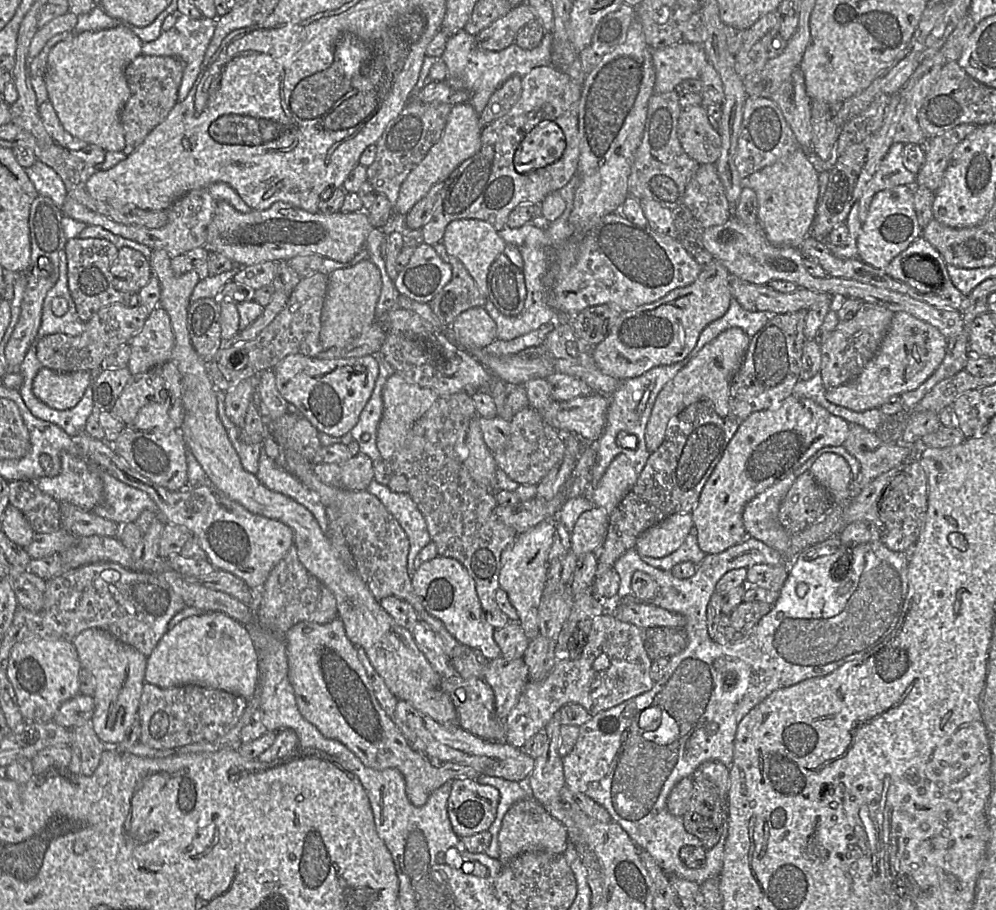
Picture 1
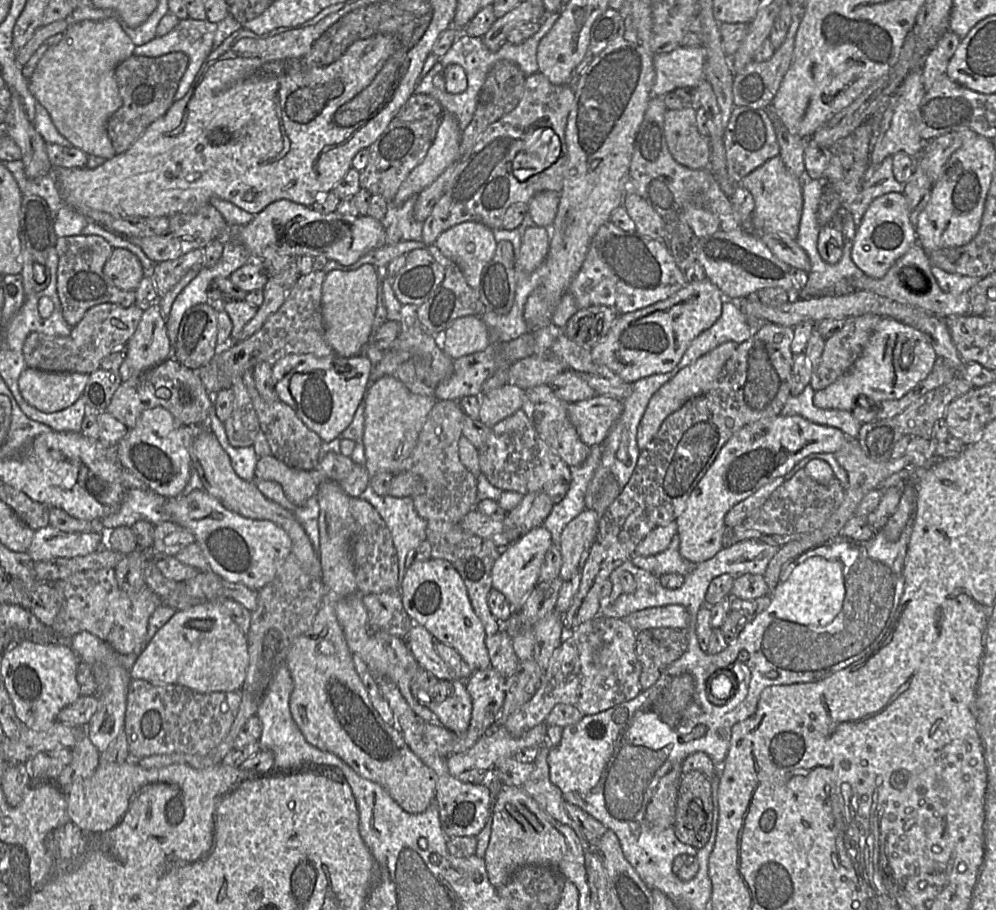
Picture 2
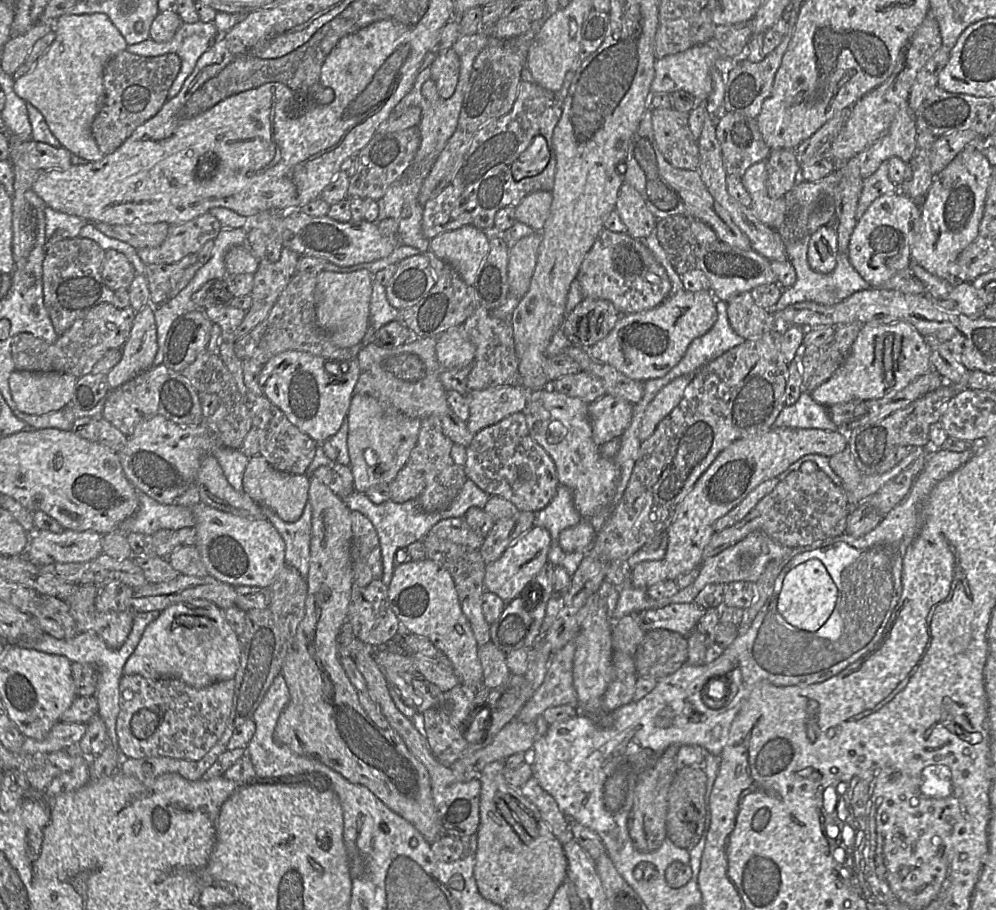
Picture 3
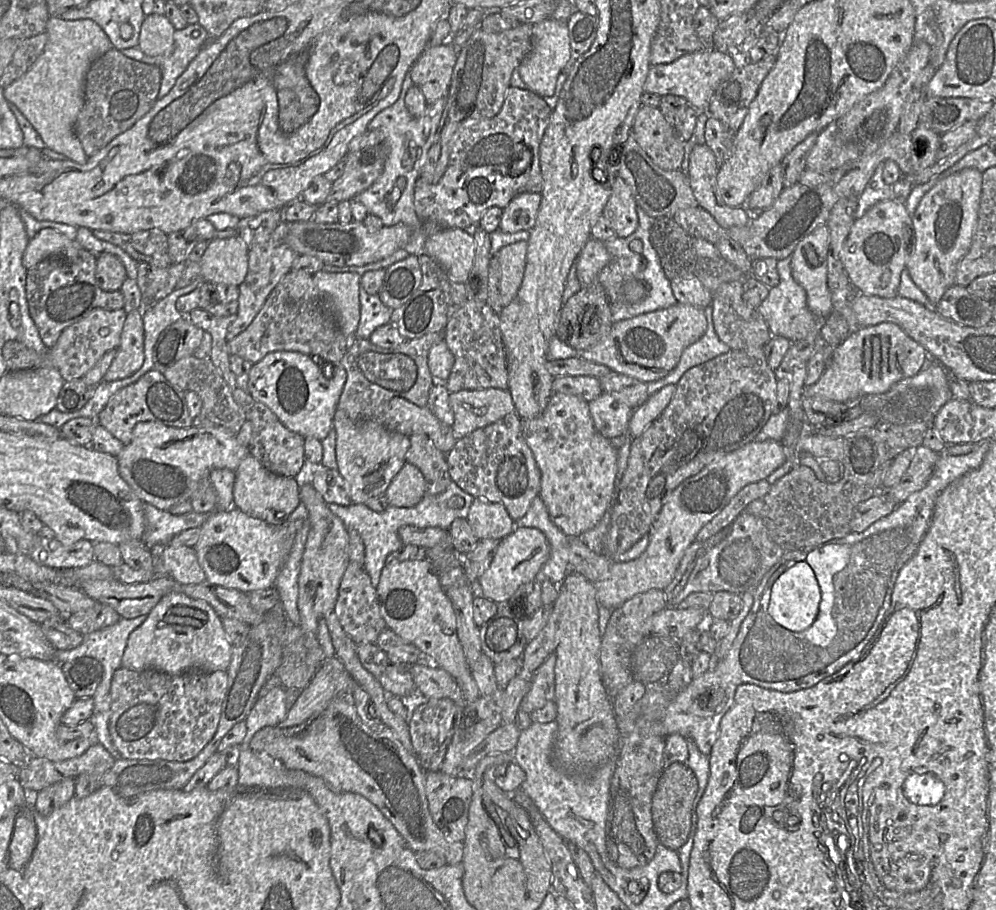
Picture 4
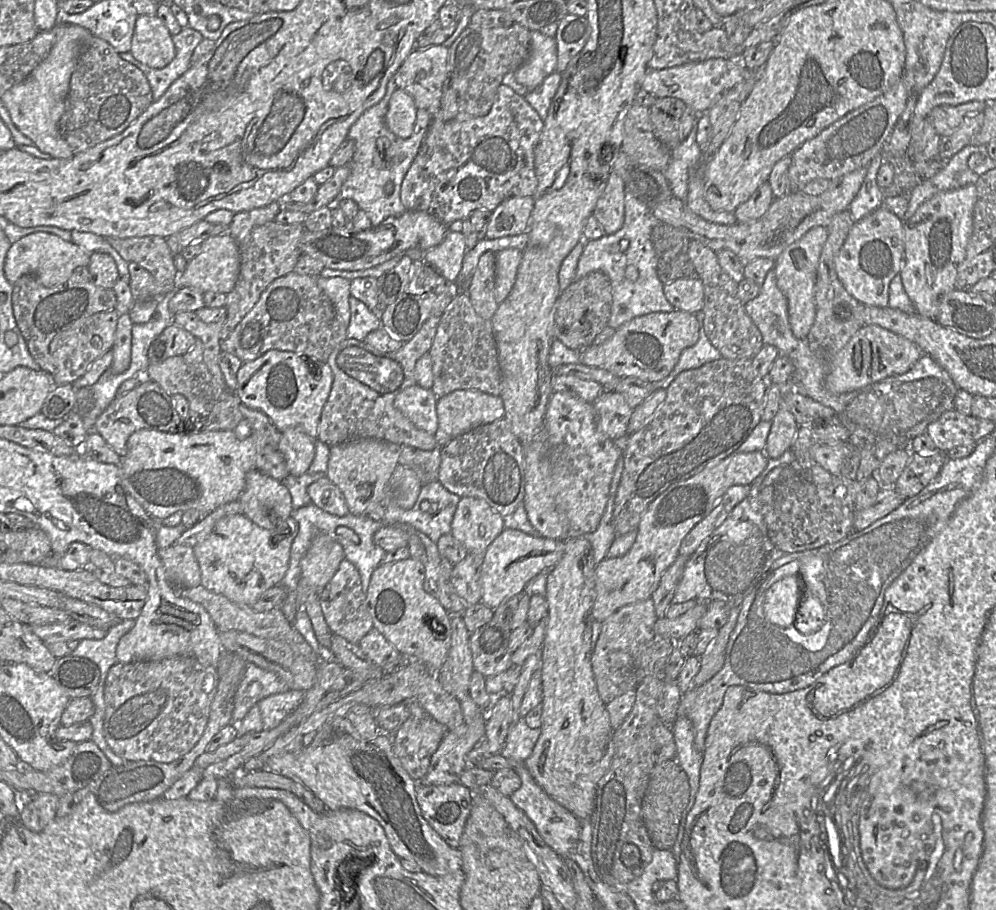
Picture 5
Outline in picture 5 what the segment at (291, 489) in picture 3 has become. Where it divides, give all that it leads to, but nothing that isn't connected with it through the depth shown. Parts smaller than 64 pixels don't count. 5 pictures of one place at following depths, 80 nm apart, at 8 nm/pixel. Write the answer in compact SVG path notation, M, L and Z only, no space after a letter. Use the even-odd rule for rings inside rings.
M256 468L246 475L245 488L238 502L242 514L249 517L254 523L268 527L270 530L287 526L288 517L293 512L292 498L283 480L276 480Z

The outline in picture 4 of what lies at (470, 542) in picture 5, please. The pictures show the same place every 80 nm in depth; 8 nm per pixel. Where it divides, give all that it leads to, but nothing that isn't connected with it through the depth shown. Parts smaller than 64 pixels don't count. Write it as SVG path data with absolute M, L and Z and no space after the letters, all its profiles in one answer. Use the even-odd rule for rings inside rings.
M476 498L469 507L466 520L479 540L502 540L516 528L516 521L502 504Z

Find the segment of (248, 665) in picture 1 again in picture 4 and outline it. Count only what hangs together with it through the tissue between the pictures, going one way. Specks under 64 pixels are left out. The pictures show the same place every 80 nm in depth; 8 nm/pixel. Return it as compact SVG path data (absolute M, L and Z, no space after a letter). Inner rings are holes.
M171 592L157 603L146 620L129 635L122 656L122 666L131 670L155 669L170 675L195 670L226 671L231 662L232 648L223 628L222 619L208 603L190 598L182 592Z

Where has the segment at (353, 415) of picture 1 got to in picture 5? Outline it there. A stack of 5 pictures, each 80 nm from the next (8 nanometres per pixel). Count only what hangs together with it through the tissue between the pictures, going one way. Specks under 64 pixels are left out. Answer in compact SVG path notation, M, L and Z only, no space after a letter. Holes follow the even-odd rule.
M271 349L253 361L244 362L237 372L234 394L240 403L265 413L279 430L298 426L316 439L321 413L333 384L333 372L326 362L319 361L322 370L318 377L307 357Z

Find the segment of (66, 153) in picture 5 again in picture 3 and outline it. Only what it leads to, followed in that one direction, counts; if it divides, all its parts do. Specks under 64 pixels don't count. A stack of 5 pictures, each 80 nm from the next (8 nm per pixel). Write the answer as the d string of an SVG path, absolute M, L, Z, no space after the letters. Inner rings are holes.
M103 13L62 15L54 21L52 32L55 34L55 40L31 69L15 80L14 92L42 113L61 147L87 162L99 161L104 154L97 146L91 126L105 98L103 72L107 62L119 52L126 50L128 44L110 18Z

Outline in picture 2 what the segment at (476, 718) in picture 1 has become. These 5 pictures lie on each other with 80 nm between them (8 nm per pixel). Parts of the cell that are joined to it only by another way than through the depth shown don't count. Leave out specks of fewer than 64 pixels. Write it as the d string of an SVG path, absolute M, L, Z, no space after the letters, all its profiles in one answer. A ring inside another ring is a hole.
M419 668L411 681L413 697L428 707L436 717L436 723L456 734L464 734L470 726L472 699L466 689L466 681L438 679Z

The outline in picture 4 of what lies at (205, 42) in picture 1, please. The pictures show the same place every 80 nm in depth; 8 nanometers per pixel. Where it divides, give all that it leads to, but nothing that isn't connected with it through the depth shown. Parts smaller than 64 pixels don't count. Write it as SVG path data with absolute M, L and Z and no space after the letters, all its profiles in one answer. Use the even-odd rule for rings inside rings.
M199 23L188 24L185 28L175 30L173 33L174 50L168 56L147 56L137 46L121 51L129 58L160 67L162 71L158 93L160 99L172 89L179 76L199 54L208 36L206 29Z

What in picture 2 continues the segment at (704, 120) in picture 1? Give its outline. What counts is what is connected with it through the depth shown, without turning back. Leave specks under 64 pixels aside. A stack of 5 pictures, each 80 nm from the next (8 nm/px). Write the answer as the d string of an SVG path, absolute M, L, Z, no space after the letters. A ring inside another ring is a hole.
M696 108L668 109L664 116L664 132L672 157L691 169L708 169L710 142L698 131Z

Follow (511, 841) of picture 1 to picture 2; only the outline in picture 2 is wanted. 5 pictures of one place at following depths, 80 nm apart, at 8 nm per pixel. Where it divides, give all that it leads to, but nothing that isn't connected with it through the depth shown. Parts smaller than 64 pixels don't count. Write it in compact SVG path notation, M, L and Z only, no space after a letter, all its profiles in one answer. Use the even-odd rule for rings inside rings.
M503 783L494 797L490 820L491 835L483 859L488 879L495 888L506 884L514 871L525 865L558 869L566 853L565 838L522 788Z

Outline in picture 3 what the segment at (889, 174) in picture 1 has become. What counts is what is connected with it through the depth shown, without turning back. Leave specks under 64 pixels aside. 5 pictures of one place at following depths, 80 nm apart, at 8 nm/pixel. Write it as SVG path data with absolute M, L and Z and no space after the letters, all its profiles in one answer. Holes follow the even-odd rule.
M888 160L882 162L879 168L869 177L864 179L862 193L856 209L856 221L858 221L871 203L886 194L900 194L898 185L895 185L889 179Z

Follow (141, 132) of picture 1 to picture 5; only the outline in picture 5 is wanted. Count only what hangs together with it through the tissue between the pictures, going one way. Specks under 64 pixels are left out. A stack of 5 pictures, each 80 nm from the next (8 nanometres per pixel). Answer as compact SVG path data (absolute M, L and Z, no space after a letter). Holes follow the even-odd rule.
M91 36L71 75L59 130L74 154L84 152L123 132L152 102L151 86L143 71L122 59L107 41Z

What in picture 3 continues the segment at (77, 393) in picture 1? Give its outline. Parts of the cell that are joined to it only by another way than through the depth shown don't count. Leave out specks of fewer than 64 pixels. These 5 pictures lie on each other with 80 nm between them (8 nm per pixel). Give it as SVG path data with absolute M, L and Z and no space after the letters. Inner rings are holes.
M14 371L9 389L15 407L27 414L62 410L71 400L77 377L59 372Z

